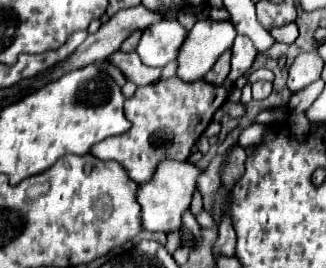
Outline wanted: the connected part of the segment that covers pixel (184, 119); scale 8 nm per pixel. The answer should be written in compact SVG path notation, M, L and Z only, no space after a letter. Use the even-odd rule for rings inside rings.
M244 36L236 38L231 52L232 69L224 86L212 86L204 80L184 82L178 76L160 80L156 86L138 86L134 96L128 98L124 106L126 118L132 122L132 128L120 136L112 136L98 142L96 146L92 146L90 152L100 160L118 160L128 170L128 176L140 184L152 180L162 160L188 160L192 146L212 122L214 112L226 102L230 86L236 78L244 76L250 70L258 54L252 42L248 42L248 38Z

